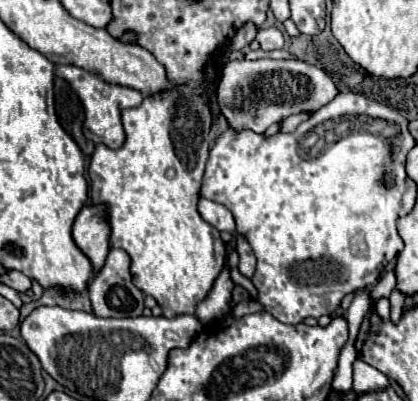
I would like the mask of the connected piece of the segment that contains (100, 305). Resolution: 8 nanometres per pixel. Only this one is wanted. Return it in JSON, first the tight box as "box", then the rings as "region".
{"box":[89,248,145,318],"region":[[[111,248],[107,254],[107,260],[103,268],[97,272],[97,276],[89,284],[89,298],[93,304],[93,312],[103,318],[129,318],[129,316],[141,316],[143,312],[143,298],[145,294],[135,288],[129,274],[131,258],[121,248]]]}

